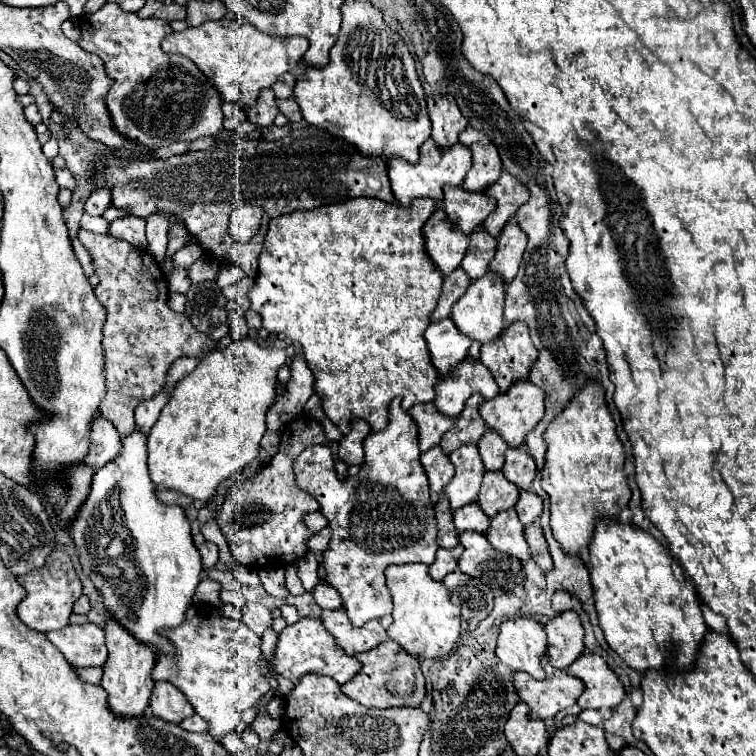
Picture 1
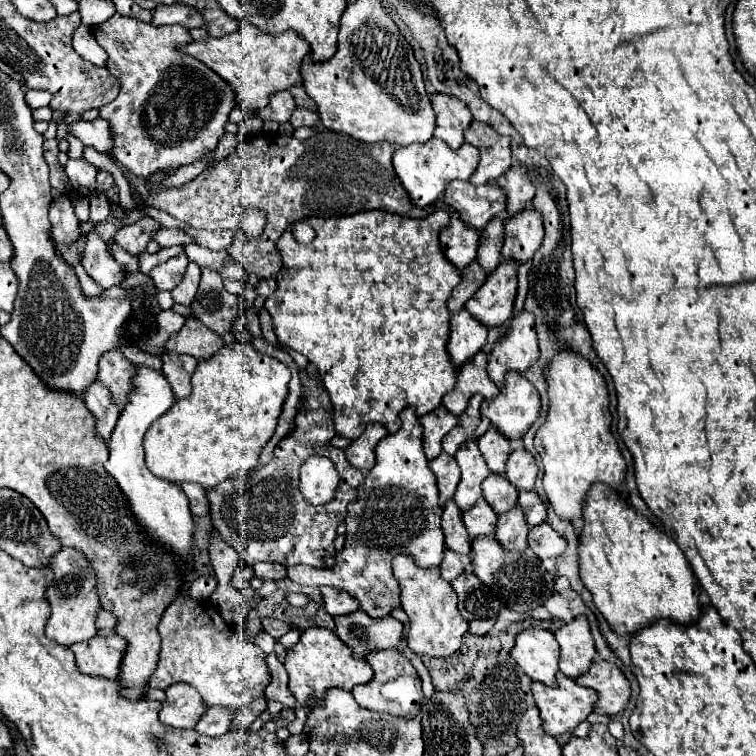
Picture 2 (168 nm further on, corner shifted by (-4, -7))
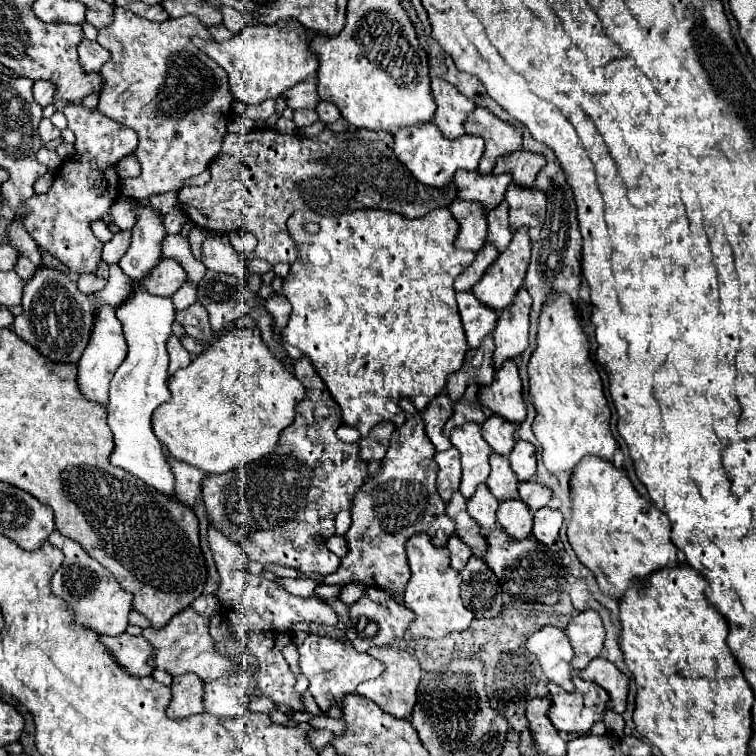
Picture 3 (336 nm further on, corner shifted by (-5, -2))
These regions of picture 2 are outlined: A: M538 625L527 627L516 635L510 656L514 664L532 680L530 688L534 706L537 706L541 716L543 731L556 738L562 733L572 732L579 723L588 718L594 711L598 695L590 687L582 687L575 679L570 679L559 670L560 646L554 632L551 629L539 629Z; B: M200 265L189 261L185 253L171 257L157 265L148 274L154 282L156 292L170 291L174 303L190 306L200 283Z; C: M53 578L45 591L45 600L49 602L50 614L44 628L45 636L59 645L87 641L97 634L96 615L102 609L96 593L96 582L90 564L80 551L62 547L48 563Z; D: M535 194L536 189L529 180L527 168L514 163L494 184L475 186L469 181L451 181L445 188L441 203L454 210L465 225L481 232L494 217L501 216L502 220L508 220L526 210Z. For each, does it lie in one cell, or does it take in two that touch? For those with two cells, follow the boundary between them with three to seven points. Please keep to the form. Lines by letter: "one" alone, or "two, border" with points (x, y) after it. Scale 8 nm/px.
A: two, border (559, 670), (555, 674), (557, 683), (554, 686), (548, 686), (540, 681), (532, 682)
B: two, border (190, 261), (186, 265), (182, 278), (170, 292)
C: one
D: two, border (494, 183), (502, 188), (505, 194), (505, 208), (501, 215)

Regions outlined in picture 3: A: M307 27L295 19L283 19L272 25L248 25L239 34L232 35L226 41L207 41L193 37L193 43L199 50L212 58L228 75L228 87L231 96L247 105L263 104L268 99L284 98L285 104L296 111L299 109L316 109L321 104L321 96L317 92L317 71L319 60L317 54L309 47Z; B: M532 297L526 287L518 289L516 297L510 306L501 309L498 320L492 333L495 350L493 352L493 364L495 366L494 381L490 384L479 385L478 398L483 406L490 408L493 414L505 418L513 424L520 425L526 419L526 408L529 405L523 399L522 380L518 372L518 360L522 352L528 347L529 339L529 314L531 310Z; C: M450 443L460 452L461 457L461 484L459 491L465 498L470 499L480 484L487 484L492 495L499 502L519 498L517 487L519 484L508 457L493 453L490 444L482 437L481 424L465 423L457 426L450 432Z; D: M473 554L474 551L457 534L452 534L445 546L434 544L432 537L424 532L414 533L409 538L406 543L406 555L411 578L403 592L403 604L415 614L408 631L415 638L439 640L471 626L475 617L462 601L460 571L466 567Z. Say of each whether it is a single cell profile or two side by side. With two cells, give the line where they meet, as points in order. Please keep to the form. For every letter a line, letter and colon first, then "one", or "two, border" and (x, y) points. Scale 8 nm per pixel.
A: two, border (316, 75), (310, 75), (303, 79), (291, 87), (283, 96)
B: two, border (517, 360), (514, 358), (507, 359), (495, 369)
C: two, border (492, 452), (488, 459), (490, 471), (485, 482)
D: two, border (445, 546), (449, 551), (450, 565), (459, 571)

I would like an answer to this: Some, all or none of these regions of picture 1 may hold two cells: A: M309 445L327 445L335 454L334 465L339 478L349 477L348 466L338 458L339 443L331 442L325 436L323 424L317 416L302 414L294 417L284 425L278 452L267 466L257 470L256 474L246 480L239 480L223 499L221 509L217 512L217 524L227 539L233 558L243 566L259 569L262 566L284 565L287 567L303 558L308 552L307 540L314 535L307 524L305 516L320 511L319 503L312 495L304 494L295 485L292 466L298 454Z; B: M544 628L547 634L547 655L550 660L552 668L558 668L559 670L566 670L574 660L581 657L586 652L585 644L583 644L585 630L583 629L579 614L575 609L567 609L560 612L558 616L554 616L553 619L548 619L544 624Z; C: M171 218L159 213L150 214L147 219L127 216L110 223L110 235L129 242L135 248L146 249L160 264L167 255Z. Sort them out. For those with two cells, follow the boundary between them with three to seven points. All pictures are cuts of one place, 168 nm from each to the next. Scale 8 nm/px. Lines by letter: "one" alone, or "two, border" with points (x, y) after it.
A: one
B: one
C: two, border (146, 219), (145, 234), (146, 248)

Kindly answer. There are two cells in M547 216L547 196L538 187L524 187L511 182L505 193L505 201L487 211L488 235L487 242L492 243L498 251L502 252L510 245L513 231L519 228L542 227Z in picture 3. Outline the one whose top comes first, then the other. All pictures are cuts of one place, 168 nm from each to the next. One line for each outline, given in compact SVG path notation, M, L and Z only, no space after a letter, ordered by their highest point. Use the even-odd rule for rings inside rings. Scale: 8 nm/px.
M511 182L505 193L509 205L509 222L512 231L519 228L542 227L547 216L547 196L538 187L524 187Z
M506 201L487 211L488 235L487 242L492 243L498 251L502 252L510 245L513 231L509 222L509 205Z

